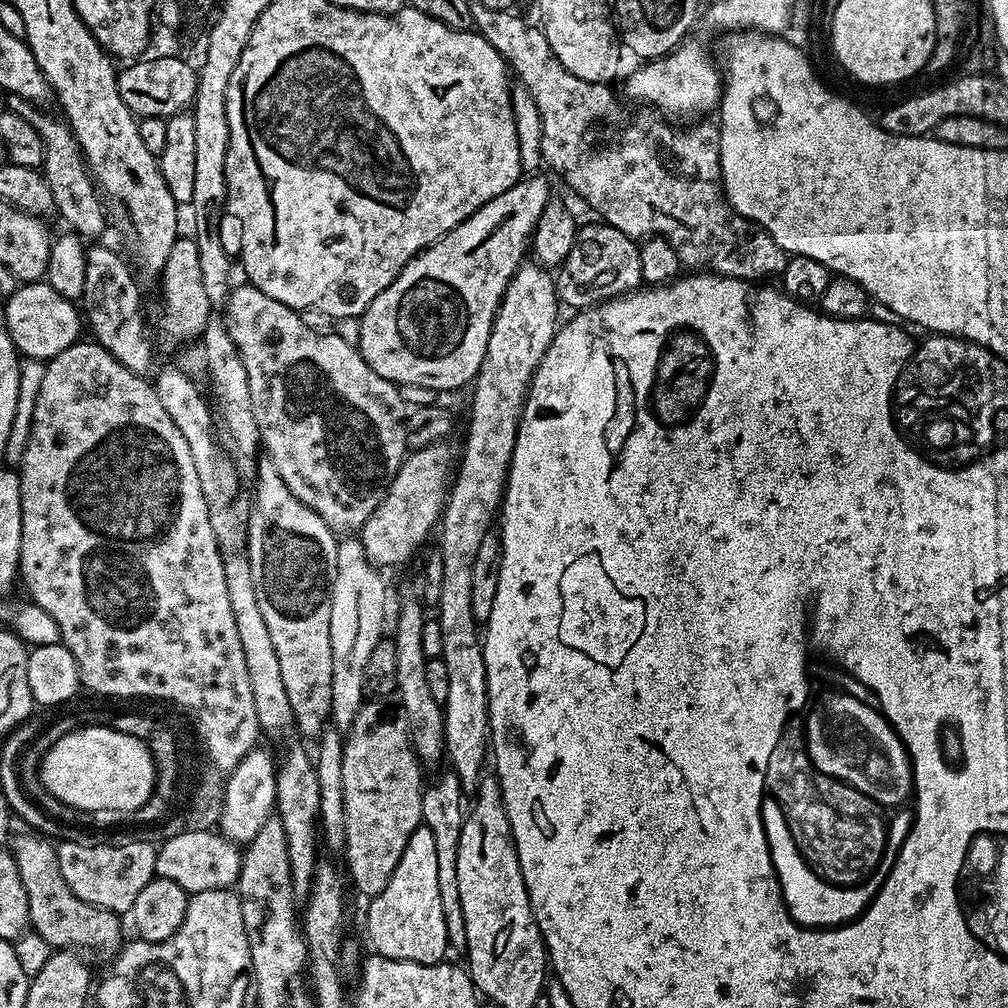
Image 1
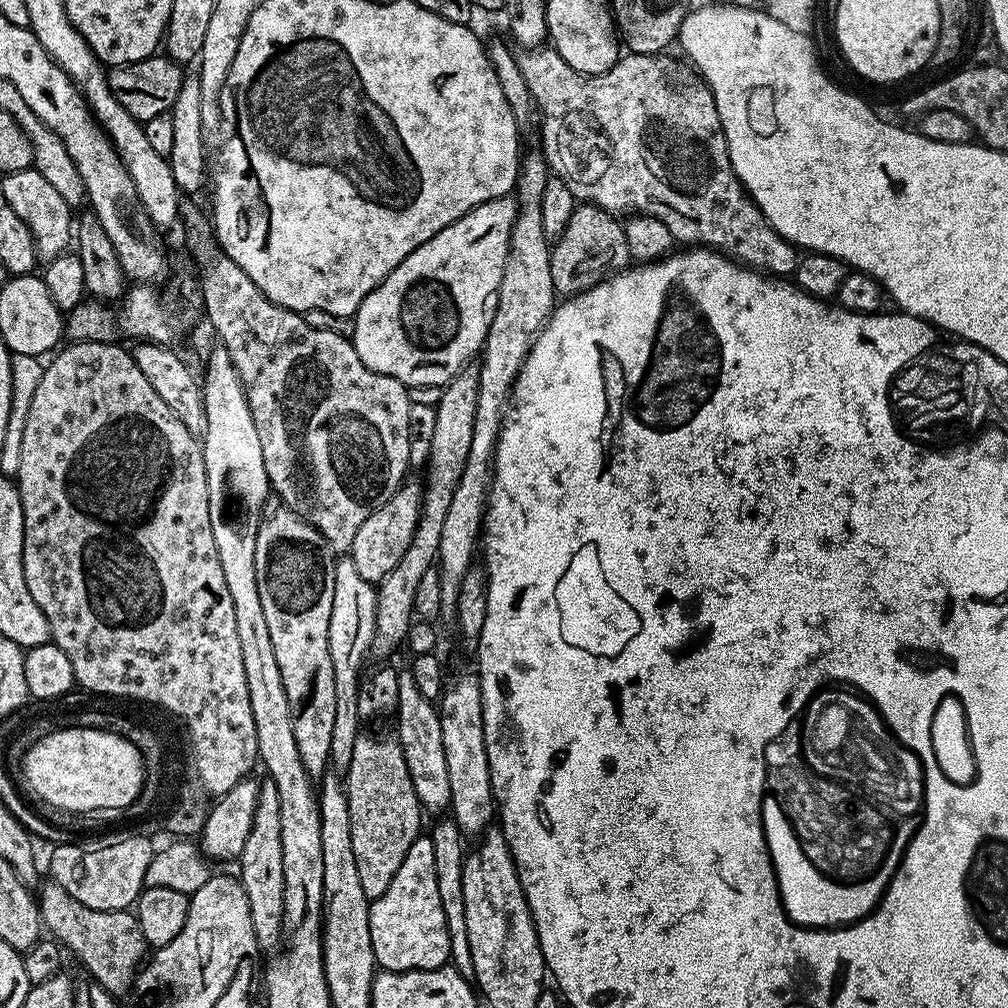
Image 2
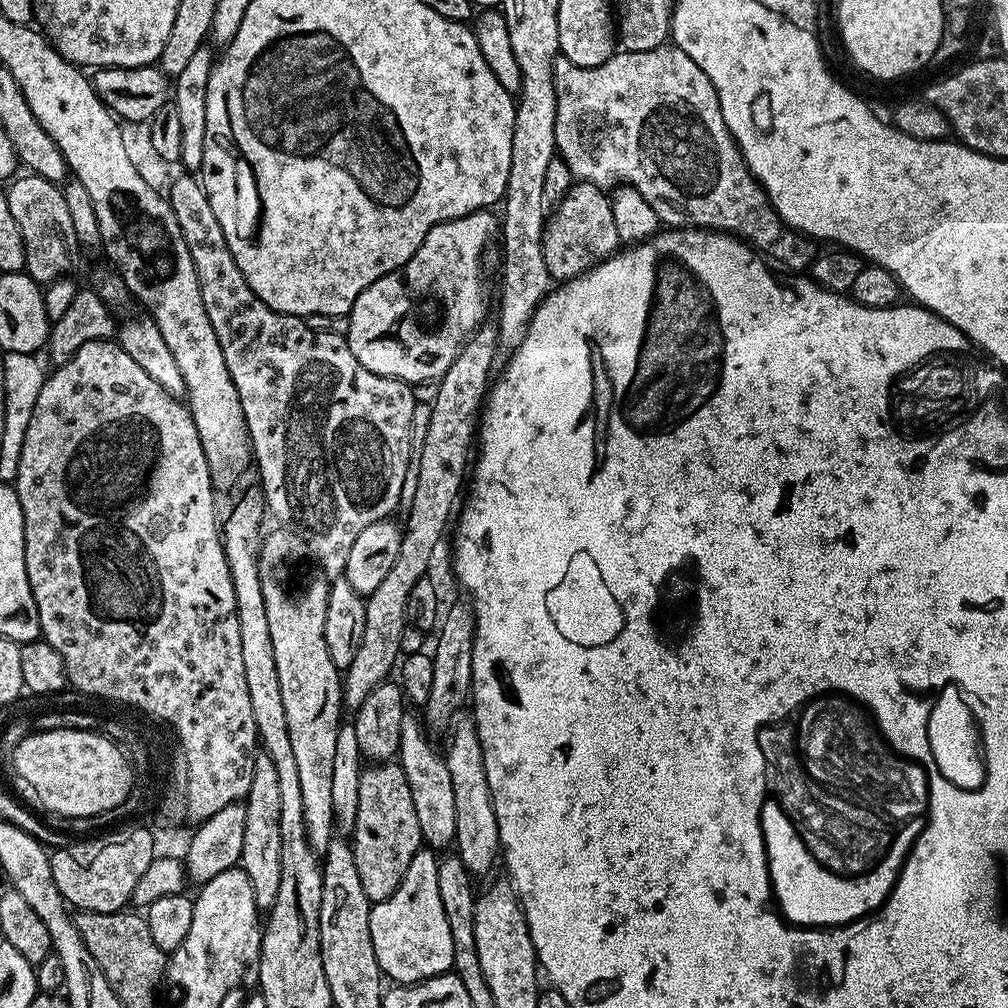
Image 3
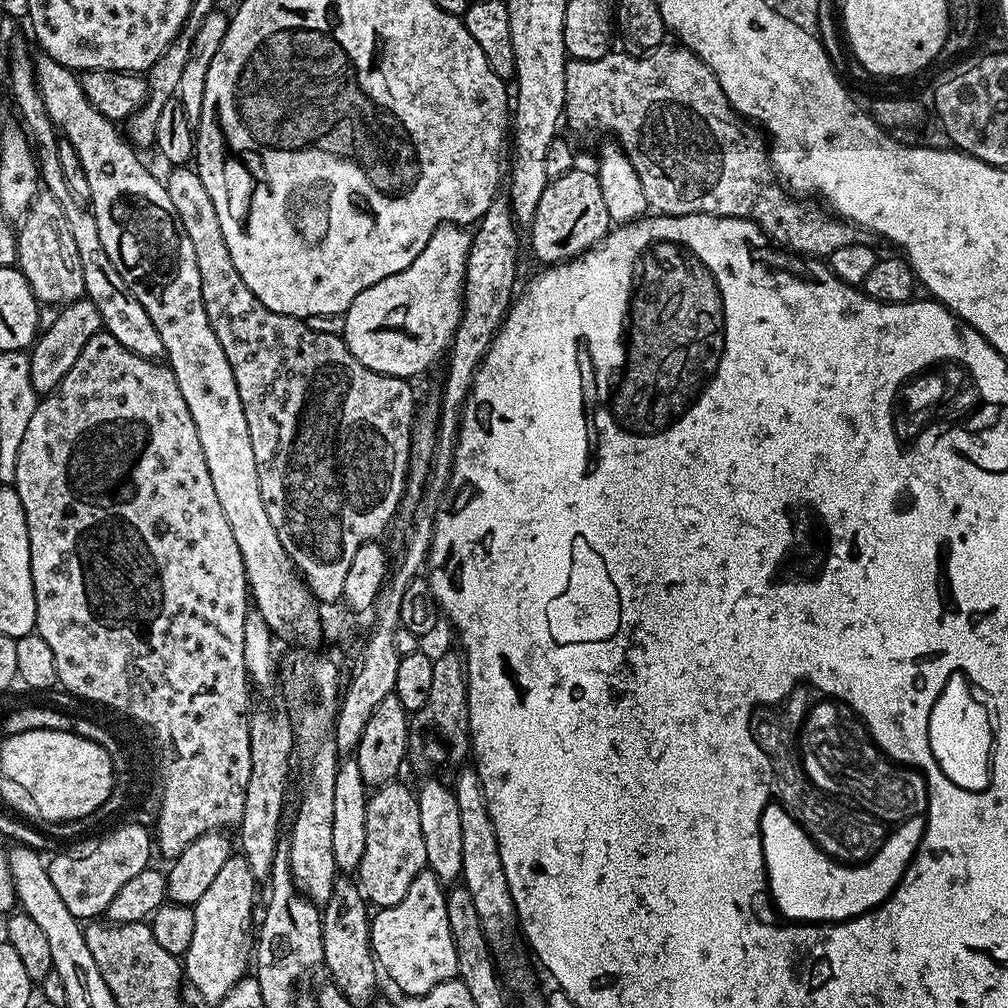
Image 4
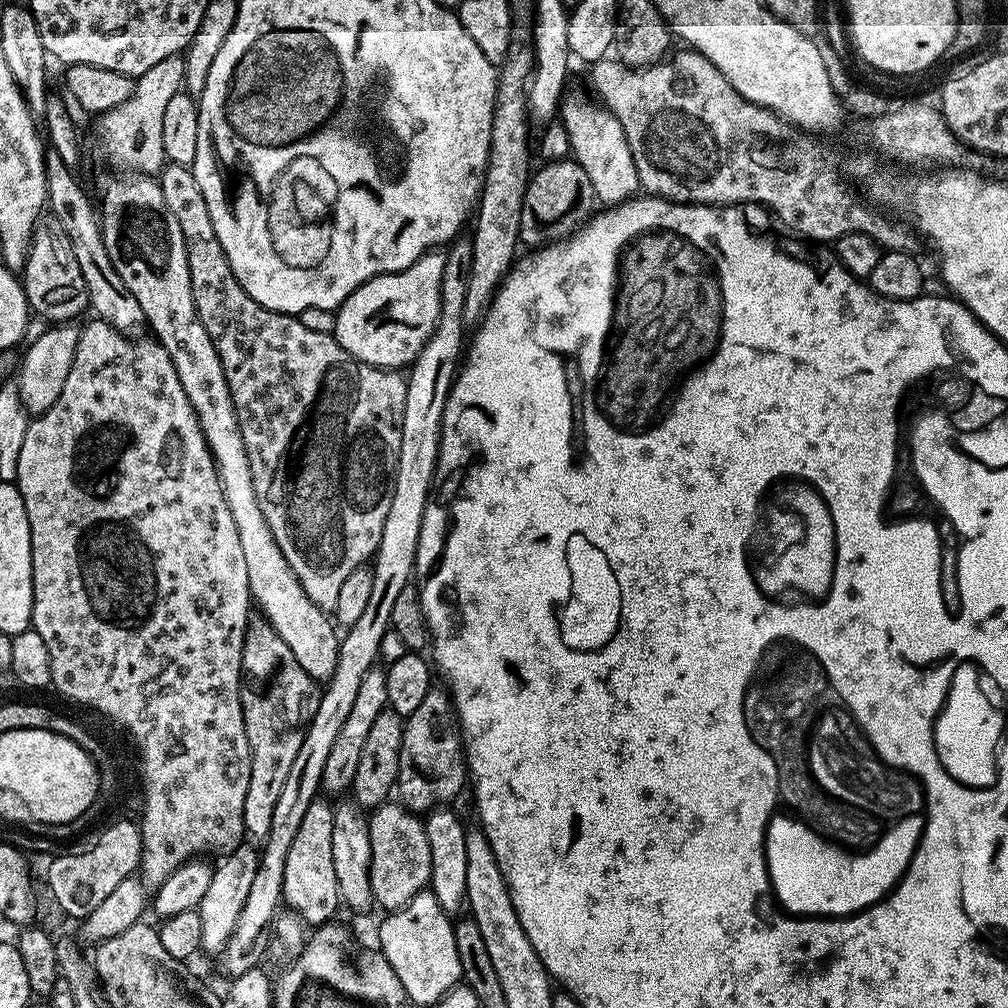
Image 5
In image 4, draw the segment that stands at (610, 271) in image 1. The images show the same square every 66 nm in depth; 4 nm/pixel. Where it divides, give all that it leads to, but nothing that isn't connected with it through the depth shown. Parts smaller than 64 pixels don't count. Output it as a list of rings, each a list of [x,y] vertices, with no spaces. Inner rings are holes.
[[[580,171],[563,172],[557,180],[549,180],[538,198],[530,231],[532,252],[541,260],[541,265],[562,264],[581,256],[589,248],[596,247],[613,227],[610,214],[606,214],[606,201],[602,198],[602,186],[598,186],[595,171]]]

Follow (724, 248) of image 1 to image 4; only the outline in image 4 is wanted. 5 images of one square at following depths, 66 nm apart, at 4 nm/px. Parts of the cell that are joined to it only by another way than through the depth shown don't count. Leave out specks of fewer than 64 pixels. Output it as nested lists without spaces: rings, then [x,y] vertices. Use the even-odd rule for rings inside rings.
[[[661,43],[660,47],[643,54],[610,50],[597,60],[569,59],[563,114],[566,124],[576,132],[600,131],[612,135],[609,137],[623,148],[638,178],[642,178],[642,190],[646,190],[646,202],[653,213],[662,216],[710,214],[752,220],[773,245],[788,243],[789,253],[805,258],[827,258],[841,246],[863,241],[864,229],[829,214],[823,207],[815,208],[812,202],[790,198],[772,171],[770,152],[761,129],[737,116],[716,75],[693,52],[668,43]]]

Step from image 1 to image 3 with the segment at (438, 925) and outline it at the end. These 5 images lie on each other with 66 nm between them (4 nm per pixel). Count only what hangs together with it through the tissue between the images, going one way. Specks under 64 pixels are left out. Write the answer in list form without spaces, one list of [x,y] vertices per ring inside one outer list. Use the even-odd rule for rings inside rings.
[[[421,846],[410,861],[402,882],[398,882],[398,890],[394,890],[390,898],[372,904],[370,942],[374,942],[374,958],[378,958],[381,973],[387,979],[389,976],[397,985],[421,984],[424,980],[453,971],[454,938],[450,938],[450,922],[446,922],[446,910],[442,910],[442,898],[438,895],[439,865],[437,853],[427,846]]]

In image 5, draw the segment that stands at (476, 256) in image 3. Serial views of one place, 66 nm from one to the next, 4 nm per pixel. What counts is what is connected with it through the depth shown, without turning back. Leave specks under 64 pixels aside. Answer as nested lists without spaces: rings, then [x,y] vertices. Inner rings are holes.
[[[429,250],[406,270],[387,272],[358,286],[336,312],[337,342],[351,356],[376,368],[407,369],[436,329],[445,259],[443,251]]]

